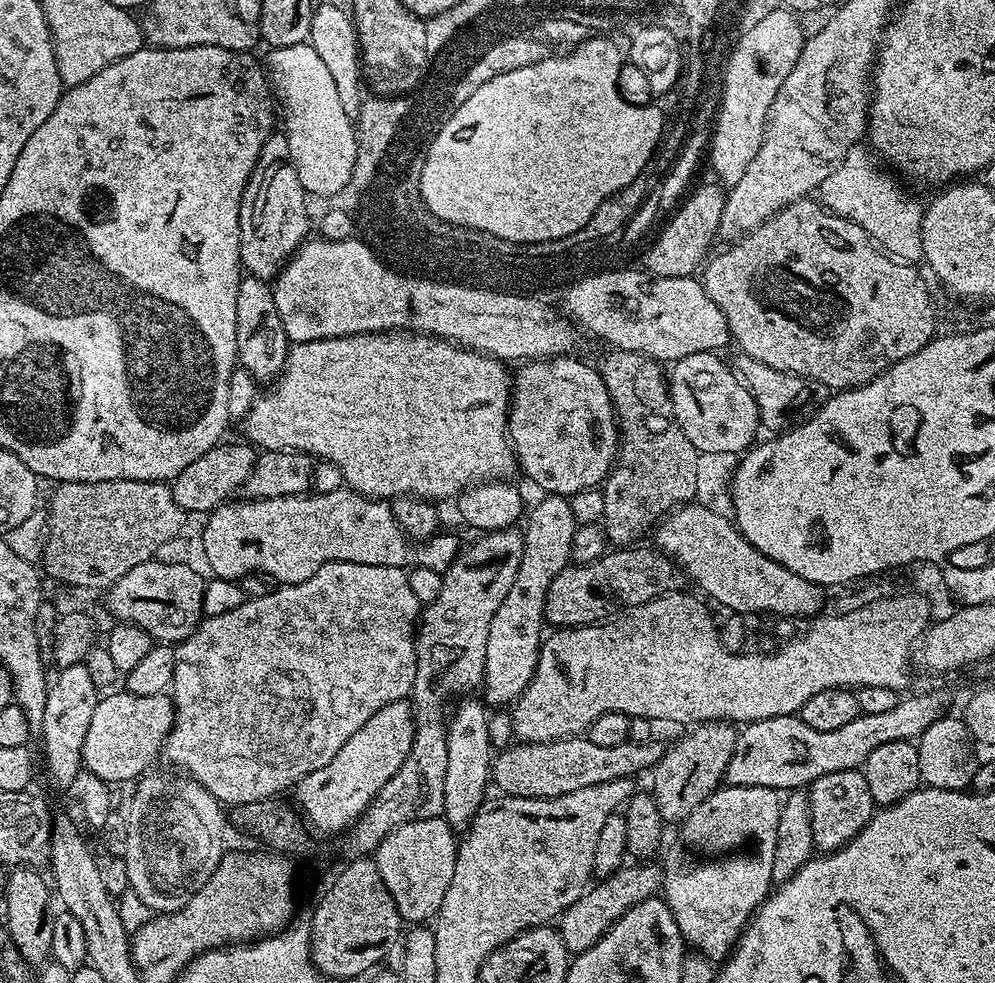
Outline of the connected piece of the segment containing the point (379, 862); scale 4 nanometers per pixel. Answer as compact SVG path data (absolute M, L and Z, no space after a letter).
M422 818L422 822L406 822L406 826L398 826L398 830L386 834L383 842L376 847L374 859L378 874L382 874L382 882L386 890L390 890L390 898L394 898L394 906L398 906L401 921L412 926L435 921L438 906L442 906L442 898L446 898L446 890L450 887L450 878L454 878L457 843L457 835L445 819Z

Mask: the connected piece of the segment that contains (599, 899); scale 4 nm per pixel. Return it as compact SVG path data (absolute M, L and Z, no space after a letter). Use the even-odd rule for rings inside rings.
M632 862L627 866L620 867L616 872L603 877L600 884L593 883L578 902L574 902L568 908L564 909L558 917L558 931L564 939L569 953L575 954L585 952L626 910L638 906L638 902L646 902L653 899L664 887L664 869L656 862Z

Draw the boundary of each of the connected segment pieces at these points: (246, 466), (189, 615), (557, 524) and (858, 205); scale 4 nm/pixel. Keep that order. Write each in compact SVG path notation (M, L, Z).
M221 442L202 458L197 458L195 462L190 462L182 474L178 474L176 479L171 481L170 487L174 496L174 502L183 508L185 513L201 512L207 514L213 508L220 507L221 504L231 501L235 492L239 493L243 489L246 478L250 476L250 470L254 470L254 462L258 455L257 449L247 442L241 444L228 444Z
M155 558L134 566L107 589L108 608L117 621L142 626L153 641L175 646L184 640L205 619L202 594L206 580L187 565L170 565Z
M551 494L540 499L544 500L538 501L533 508L531 505L522 528L524 549L518 562L518 574L514 574L514 586L510 586L510 594L506 594L502 606L498 606L494 619L490 621L482 683L482 700L488 706L511 705L526 690L540 657L543 628L546 628L546 590L550 590L552 579L569 567L572 559L572 539L578 525L569 501Z
M867 147L851 148L846 158L842 158L842 162L834 170L834 174L830 174L830 178L826 178L826 182L820 184L819 203L834 214L862 226L862 230L866 230L866 234L870 234L870 238L876 241L889 256L901 262L923 261L924 208L899 184L901 181L891 171L888 173L883 170L888 171L877 163Z

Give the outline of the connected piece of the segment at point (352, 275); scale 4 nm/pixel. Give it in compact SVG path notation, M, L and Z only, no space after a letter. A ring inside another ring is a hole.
M357 238L317 239L305 240L291 260L287 261L280 273L274 277L272 284L274 306L278 310L278 318L282 318L282 326L292 344L339 336L357 336L363 332L399 330L419 332L422 336L436 336L439 340L451 340L461 348L483 352L505 362L516 359L527 362L546 360L549 356L563 356L571 353L576 344L577 325L563 315L556 316L555 310L536 296L521 296L516 292L511 296L497 296L490 289L486 292L469 291L460 282L405 274L389 266L375 252L376 257L371 246L363 244L362 241L356 240Z

